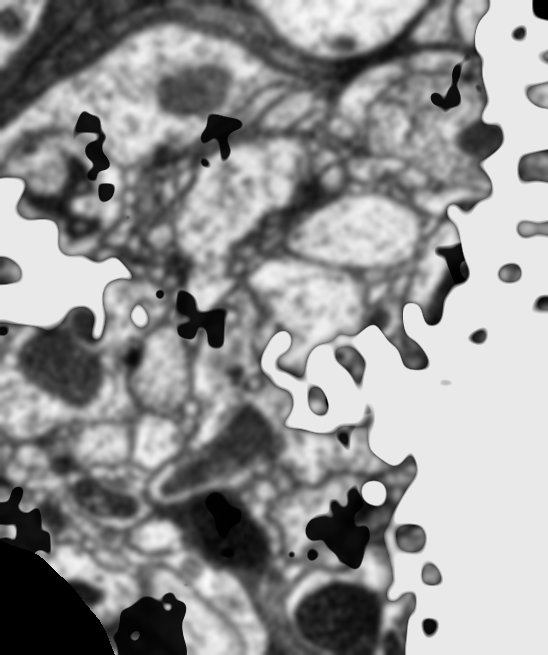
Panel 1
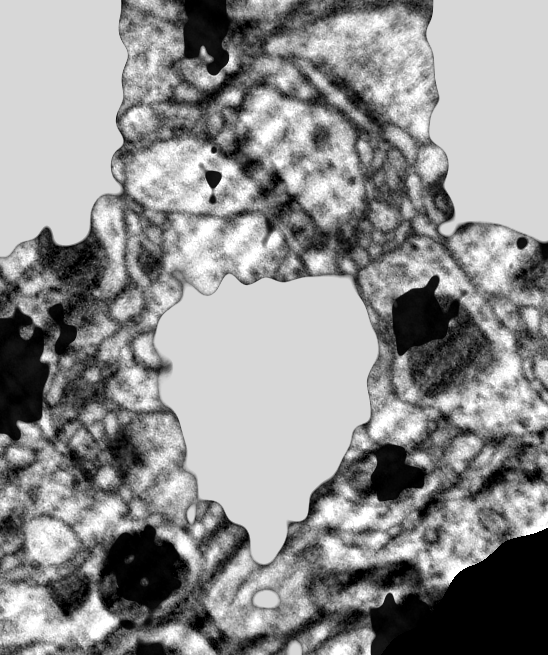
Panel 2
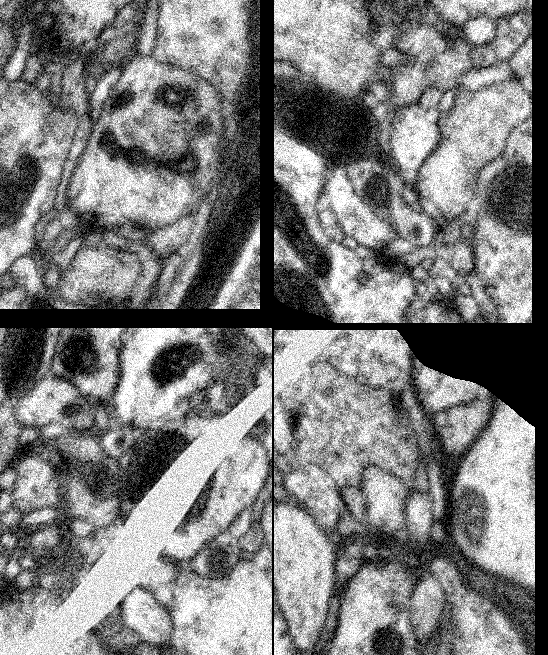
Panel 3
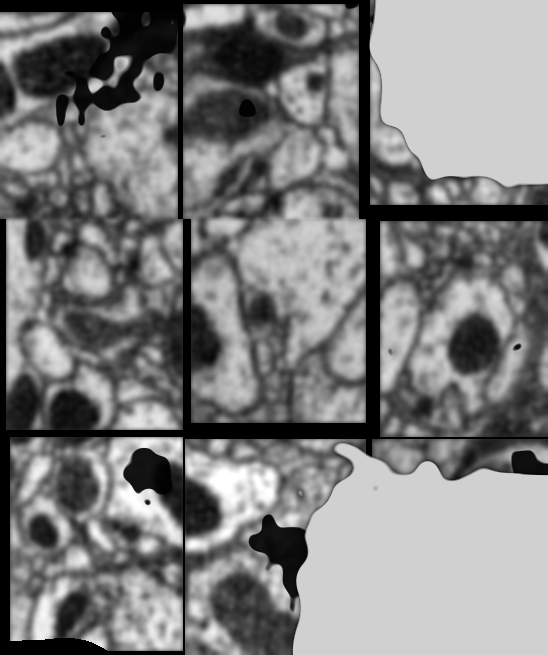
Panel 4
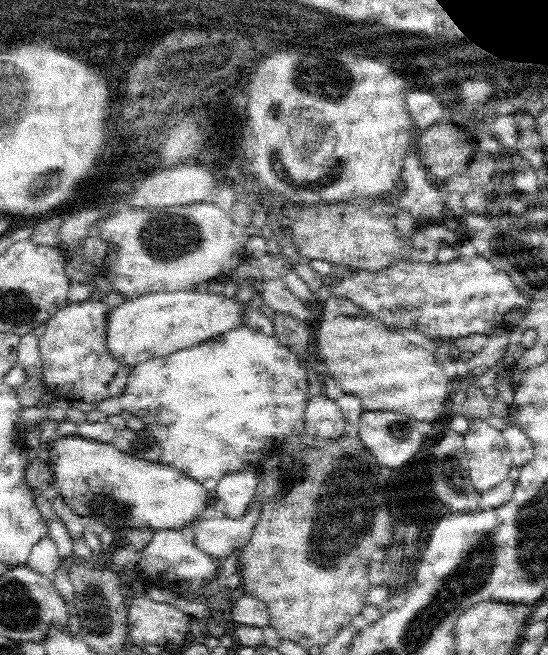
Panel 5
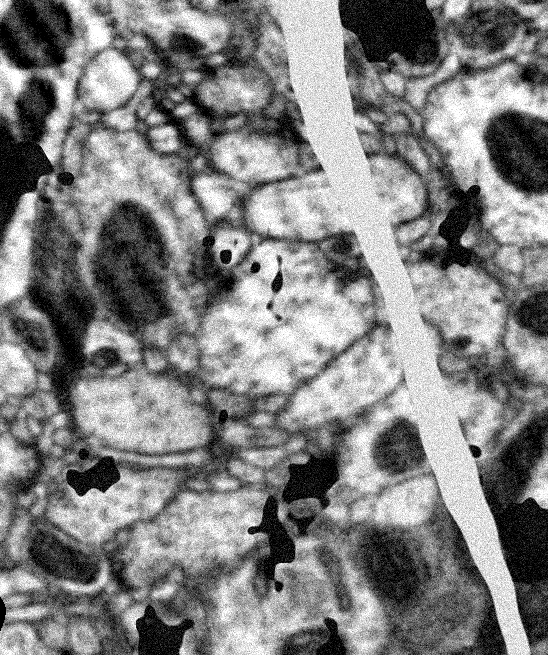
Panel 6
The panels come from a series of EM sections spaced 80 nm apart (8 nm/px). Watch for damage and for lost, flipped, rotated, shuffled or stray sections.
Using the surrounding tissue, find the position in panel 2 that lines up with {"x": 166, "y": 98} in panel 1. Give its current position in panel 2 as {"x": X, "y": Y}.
{"x": 389, "y": 75}

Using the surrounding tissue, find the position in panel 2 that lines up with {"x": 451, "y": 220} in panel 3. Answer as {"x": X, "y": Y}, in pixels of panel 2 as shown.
{"x": 427, "y": 433}

